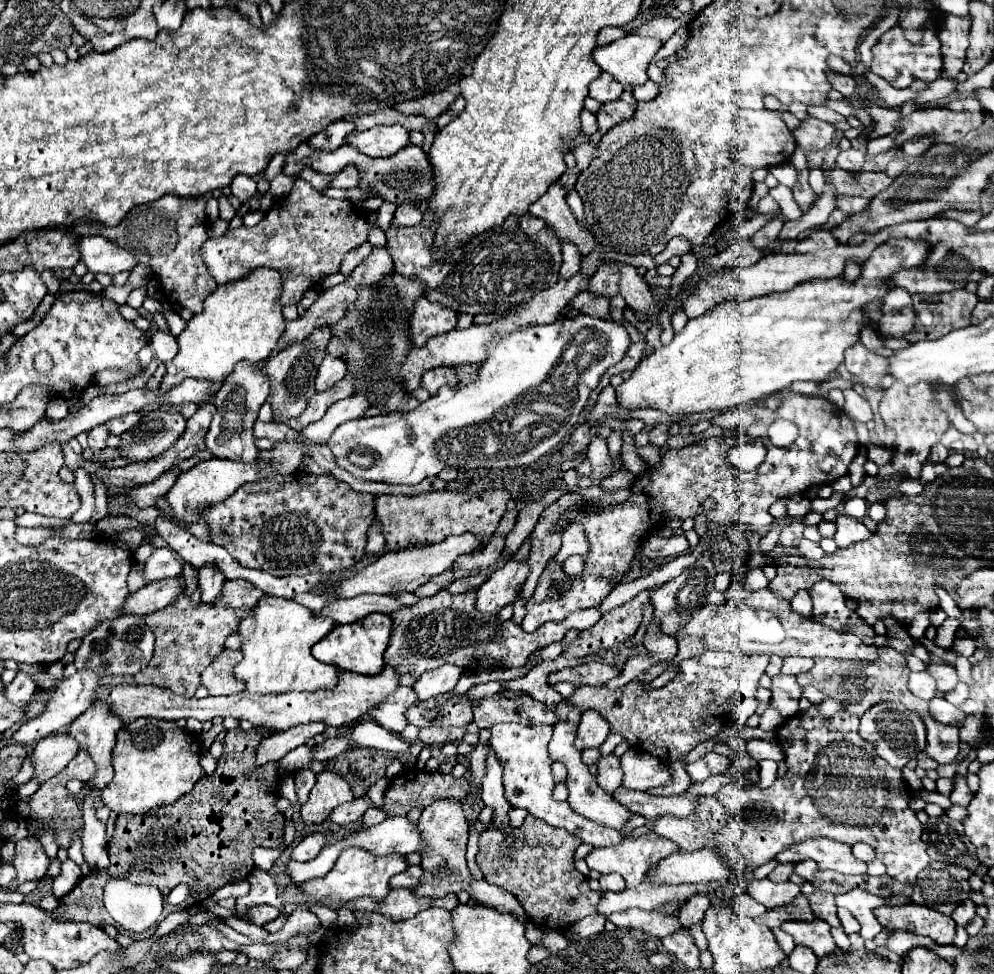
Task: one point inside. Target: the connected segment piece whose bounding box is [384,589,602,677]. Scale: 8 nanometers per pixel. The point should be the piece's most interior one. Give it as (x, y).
(445, 628)

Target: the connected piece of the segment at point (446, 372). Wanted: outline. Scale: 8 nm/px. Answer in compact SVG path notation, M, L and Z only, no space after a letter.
M436 367L436 369L428 371L428 373L424 373L422 387L428 389L430 395L436 395L442 385L450 385L450 387L458 385L458 377L456 377L454 367Z

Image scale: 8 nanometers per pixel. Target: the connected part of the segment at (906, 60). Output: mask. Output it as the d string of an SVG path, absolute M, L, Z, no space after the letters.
M932 11L932 19L924 27L923 37L919 44L908 41L904 37L904 29L898 25L892 27L890 31L886 31L882 35L882 39L872 47L874 59L872 59L870 71L874 75L886 79L896 89L906 89L914 81L932 83L942 73L942 55L940 55L940 39L938 39L938 23L942 21L942 17L944 15L940 11Z

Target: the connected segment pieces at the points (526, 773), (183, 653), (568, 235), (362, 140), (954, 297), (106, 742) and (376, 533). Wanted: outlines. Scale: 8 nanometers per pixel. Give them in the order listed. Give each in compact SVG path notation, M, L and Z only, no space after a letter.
M500 723L490 729L492 739L490 745L496 749L498 759L504 767L504 791L506 799L510 799L512 807L528 809L534 817L544 819L552 827L562 827L574 833L582 839L582 843L590 843L594 847L610 847L618 845L622 841L622 835L616 829L608 829L600 823L588 821L586 817L580 817L576 811L570 809L570 805L564 801L554 801L554 779L550 773L552 759L548 755L548 741L552 739L552 725L538 725L538 727L526 727L516 723Z
M236 579L224 583L220 599L216 599L212 605L196 605L188 595L180 595L176 597L176 601L172 601L172 605L146 615L144 621L148 623L148 629L152 629L152 633L156 635L156 651L150 665L134 675L134 683L158 685L174 691L176 695L194 697L196 689L200 687L202 669L208 667L216 659L216 655L222 653L226 637L238 631L244 609L252 609L252 605L256 605L262 595L264 593L250 581Z
M552 183L548 191L534 205L530 205L530 213L544 219L560 241L574 243L578 253L582 257L588 257L596 247L594 235L588 229L580 229L582 225L572 215L570 207L564 201L564 195L566 191L558 183Z
M378 125L368 131L352 131L348 135L348 145L356 147L360 153L376 157L392 157L410 143L408 129L400 125Z
M964 289L938 293L938 295L912 295L916 321L912 333L904 335L906 341L916 343L920 339L930 339L930 333L948 333L958 327L970 325L970 313L978 303L976 293Z
M96 703L86 709L68 729L68 735L76 737L80 749L88 749L96 765L96 775L86 783L90 791L102 791L112 781L110 755L116 743L116 731L122 727L120 717L110 713L104 703Z
M374 521L374 525L368 531L368 545L366 545L366 555L380 557L384 553L384 535L380 529L380 523Z

